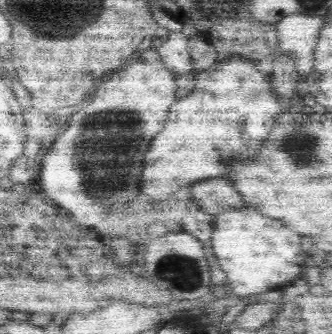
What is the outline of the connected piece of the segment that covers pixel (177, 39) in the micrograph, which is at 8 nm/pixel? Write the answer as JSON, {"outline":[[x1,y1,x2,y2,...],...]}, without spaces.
{"outline":[[170,32,166,42,157,50,162,65,177,76,193,73,192,57,188,52,188,38,182,32]]}

